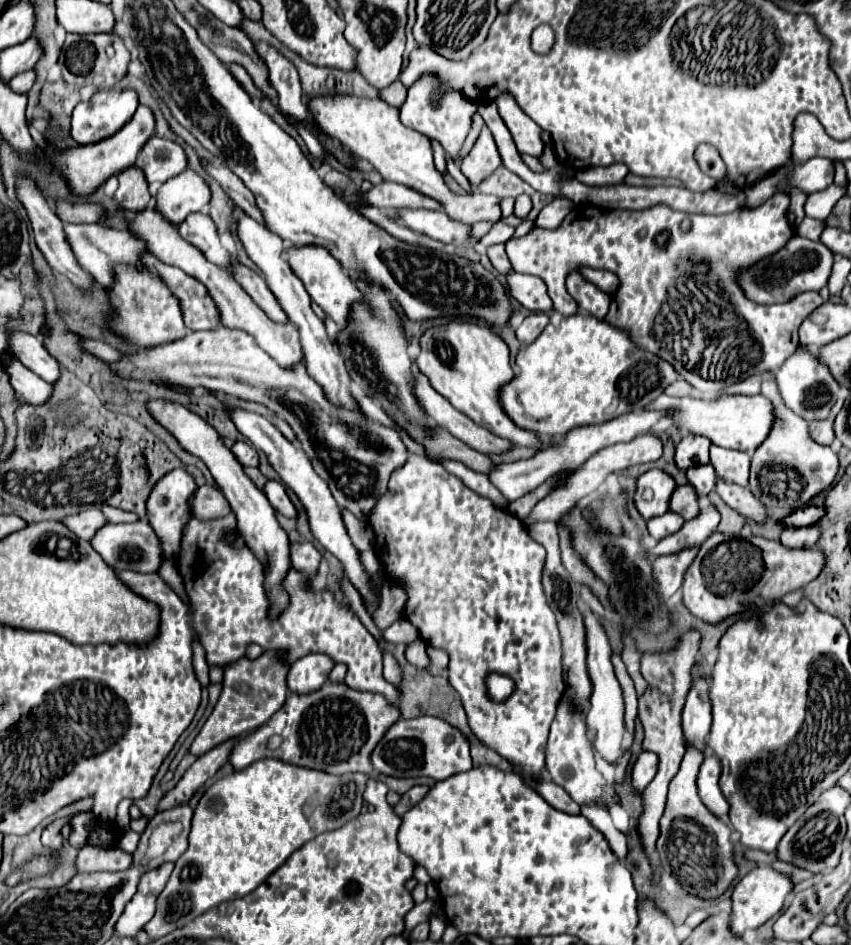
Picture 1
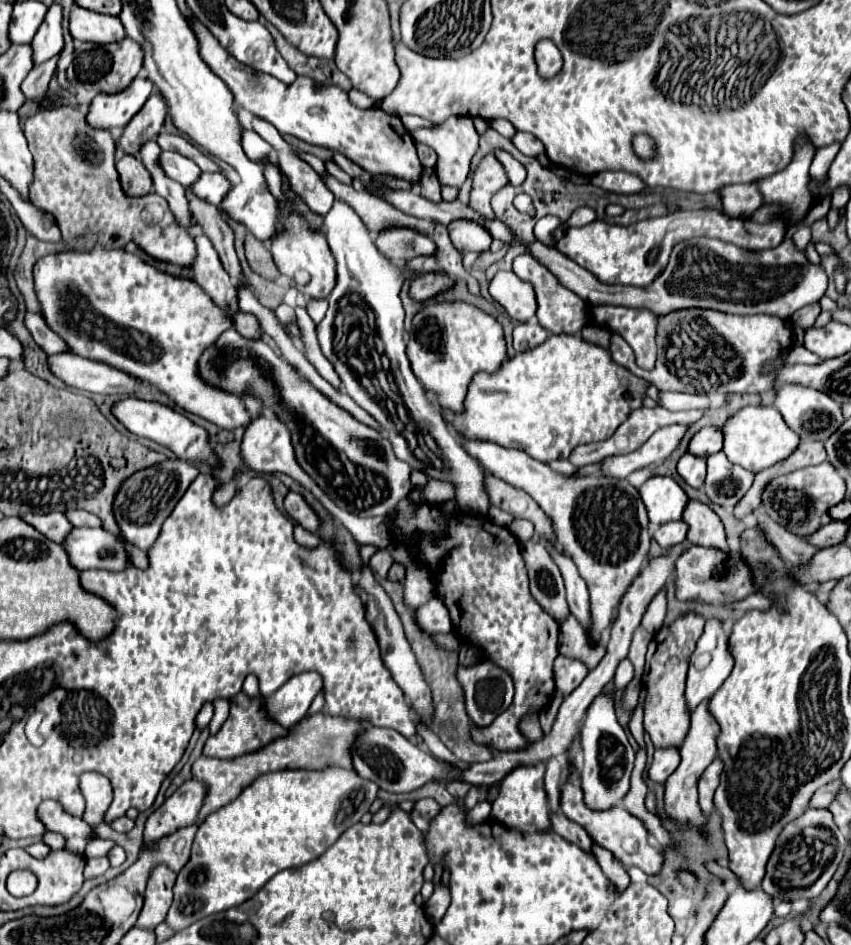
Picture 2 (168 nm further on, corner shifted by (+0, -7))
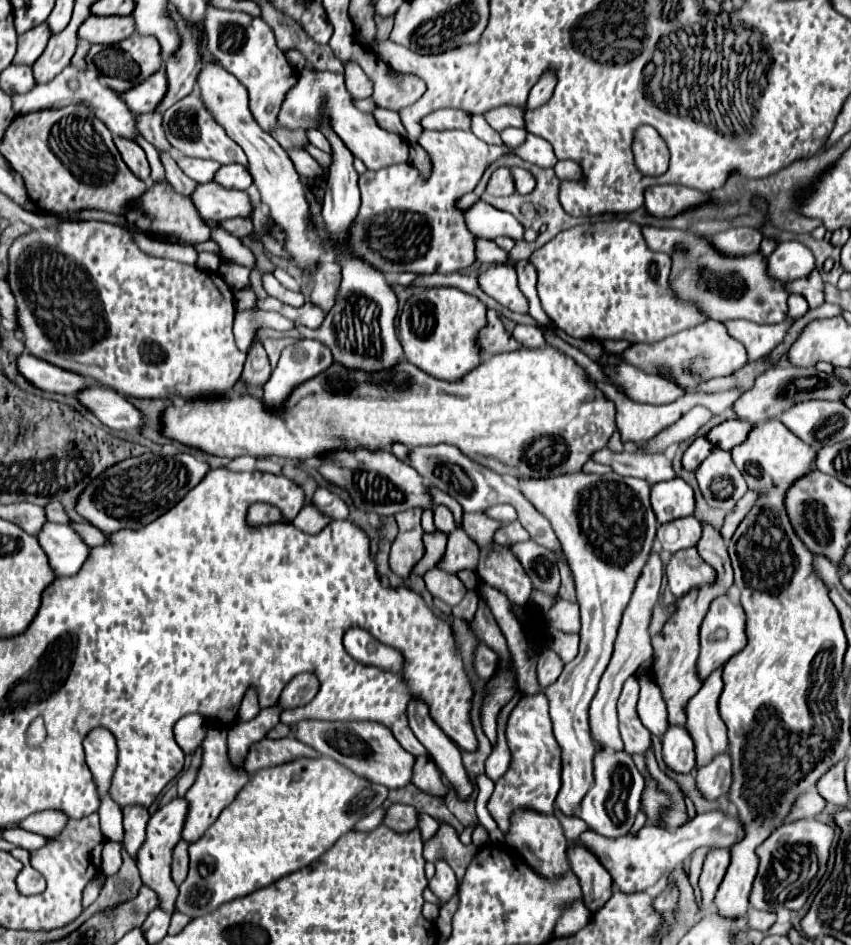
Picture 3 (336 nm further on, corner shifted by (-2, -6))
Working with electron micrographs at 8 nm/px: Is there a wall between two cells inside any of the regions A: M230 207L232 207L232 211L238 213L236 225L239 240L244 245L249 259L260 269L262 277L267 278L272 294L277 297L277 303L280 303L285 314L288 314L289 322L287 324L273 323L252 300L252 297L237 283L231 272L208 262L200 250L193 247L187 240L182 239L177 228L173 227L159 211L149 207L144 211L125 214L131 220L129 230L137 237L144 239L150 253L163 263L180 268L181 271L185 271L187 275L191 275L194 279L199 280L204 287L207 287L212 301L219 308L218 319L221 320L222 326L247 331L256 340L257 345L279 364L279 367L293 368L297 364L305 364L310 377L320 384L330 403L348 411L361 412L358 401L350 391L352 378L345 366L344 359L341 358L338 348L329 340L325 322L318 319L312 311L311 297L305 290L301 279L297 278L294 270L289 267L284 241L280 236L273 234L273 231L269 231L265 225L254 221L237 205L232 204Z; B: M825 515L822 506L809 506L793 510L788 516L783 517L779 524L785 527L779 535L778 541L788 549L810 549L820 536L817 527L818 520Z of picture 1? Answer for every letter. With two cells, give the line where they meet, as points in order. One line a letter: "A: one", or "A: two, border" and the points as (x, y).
A: two, border (290, 321), (299, 337), (305, 363)
B: two, border (816, 525), (810, 524), (807, 526), (785, 528)

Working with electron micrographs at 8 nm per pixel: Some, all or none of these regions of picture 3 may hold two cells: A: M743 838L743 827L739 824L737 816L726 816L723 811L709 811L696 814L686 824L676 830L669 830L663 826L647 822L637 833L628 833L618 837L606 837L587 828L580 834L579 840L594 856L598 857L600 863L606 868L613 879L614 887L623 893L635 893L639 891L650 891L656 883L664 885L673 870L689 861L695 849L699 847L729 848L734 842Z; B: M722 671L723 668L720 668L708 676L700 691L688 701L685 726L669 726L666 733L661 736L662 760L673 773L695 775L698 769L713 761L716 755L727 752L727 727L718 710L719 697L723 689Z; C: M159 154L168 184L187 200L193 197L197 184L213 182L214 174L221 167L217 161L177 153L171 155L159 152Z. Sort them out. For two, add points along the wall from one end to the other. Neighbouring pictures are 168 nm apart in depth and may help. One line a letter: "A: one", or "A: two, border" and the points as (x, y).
A: one
B: two, border (685, 726), (685, 731), (690, 737), (694, 748), (692, 772)
C: two, border (174, 155), (177, 166), (196, 184)

